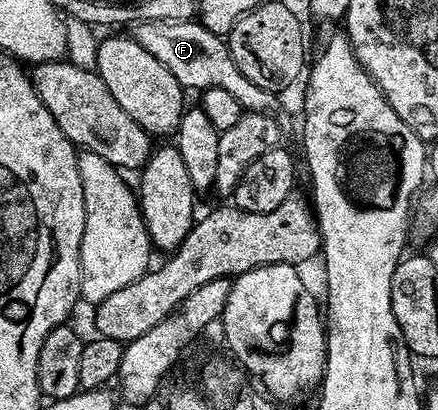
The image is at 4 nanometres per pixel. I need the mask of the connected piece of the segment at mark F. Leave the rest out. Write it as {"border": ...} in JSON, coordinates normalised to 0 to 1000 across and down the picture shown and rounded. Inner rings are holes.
{"border":[[[345,49],[342,54],[315,54],[301,66],[299,90],[308,95],[400,195],[409,195],[416,215],[457,224],[473,215],[509,215],[546,244],[553,271],[591,273],[610,278],[630,271],[635,232],[610,215],[591,215],[591,205],[573,205],[555,176],[537,156],[537,146],[523,124],[521,100],[507,85],[482,78],[457,51],[425,49],[420,54],[393,54],[390,49]]]}

